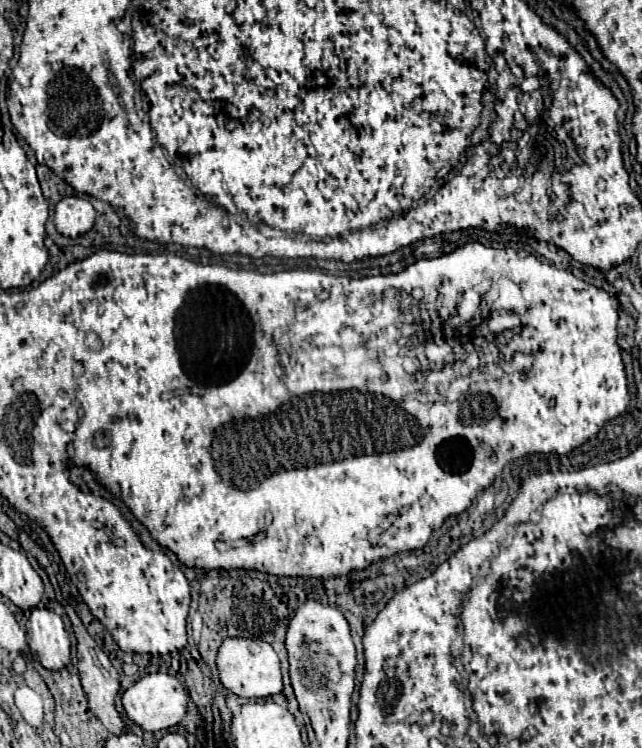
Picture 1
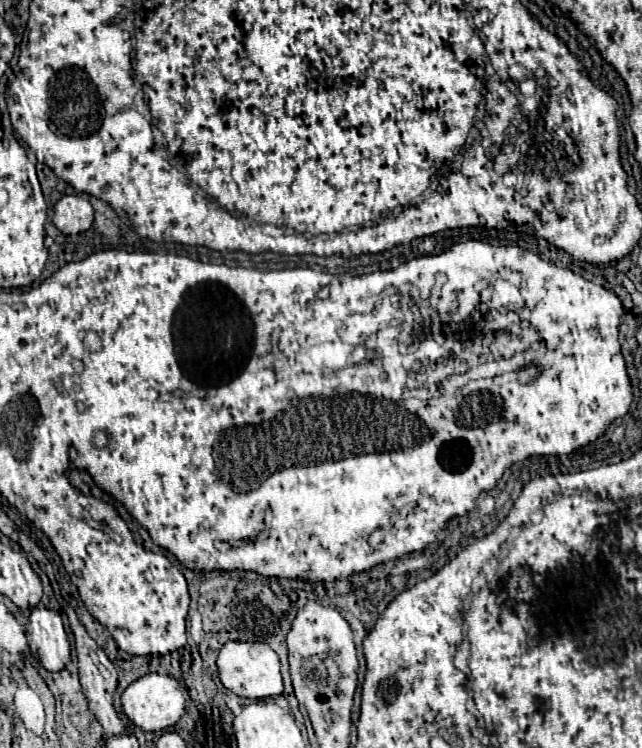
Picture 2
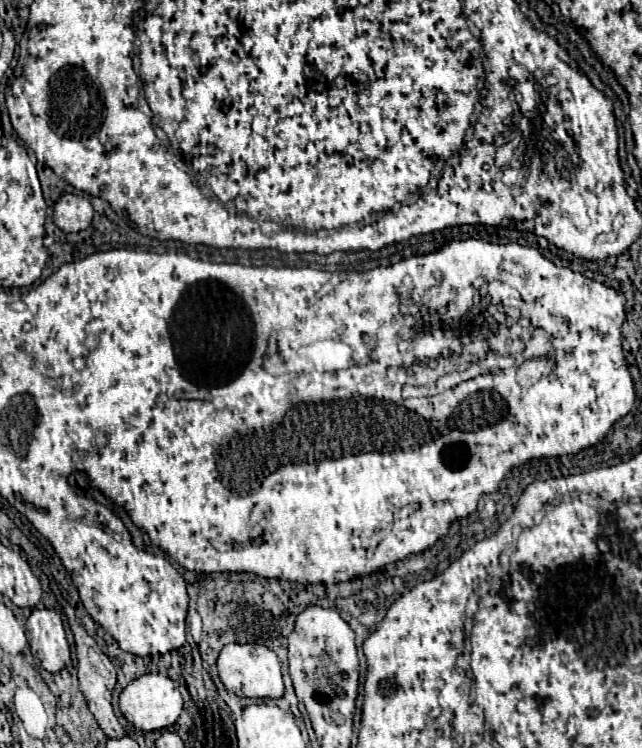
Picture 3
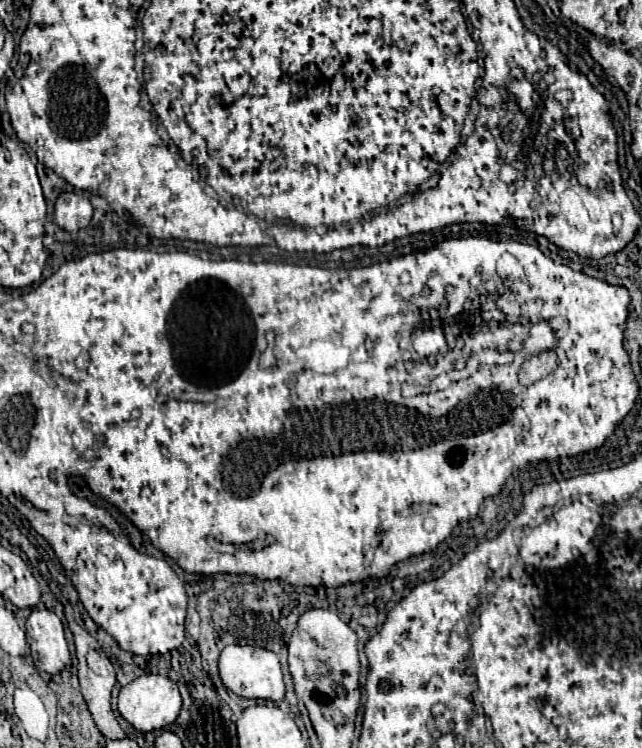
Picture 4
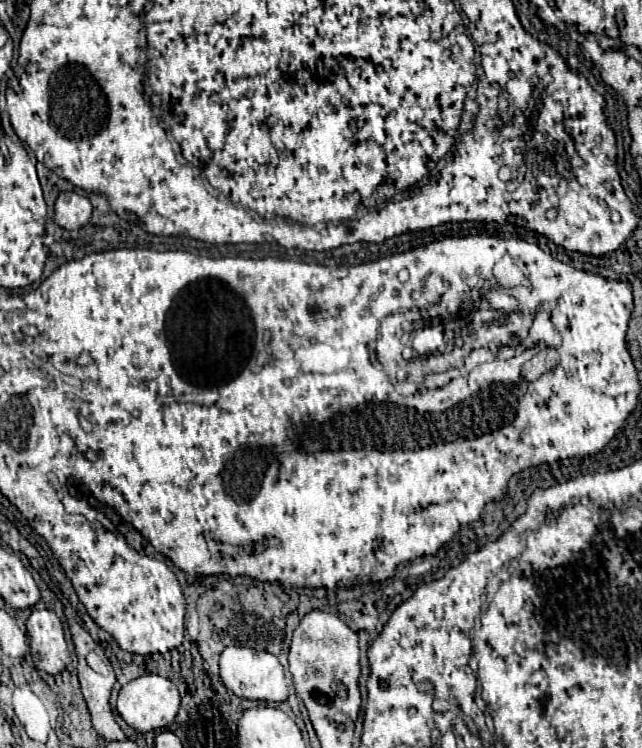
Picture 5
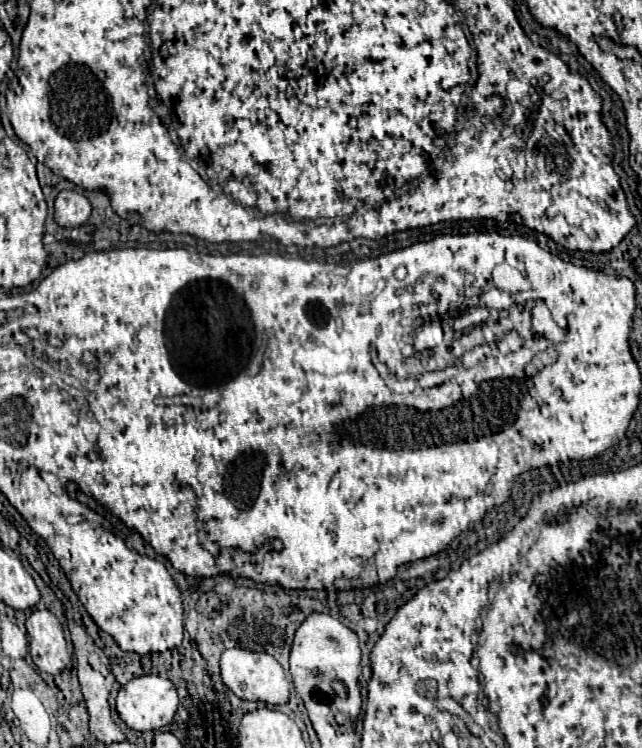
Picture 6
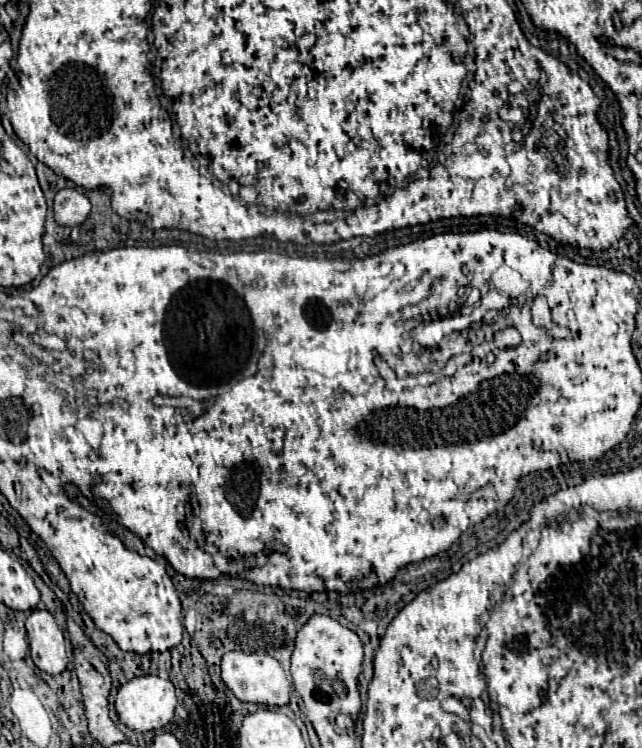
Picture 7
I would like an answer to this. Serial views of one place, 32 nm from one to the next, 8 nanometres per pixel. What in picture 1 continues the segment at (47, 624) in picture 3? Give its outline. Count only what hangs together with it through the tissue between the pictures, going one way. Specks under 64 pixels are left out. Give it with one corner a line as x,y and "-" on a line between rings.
44,606
32,610
25,625
28,646
38,654
46,670
62,670
70,664
70,638
62,618

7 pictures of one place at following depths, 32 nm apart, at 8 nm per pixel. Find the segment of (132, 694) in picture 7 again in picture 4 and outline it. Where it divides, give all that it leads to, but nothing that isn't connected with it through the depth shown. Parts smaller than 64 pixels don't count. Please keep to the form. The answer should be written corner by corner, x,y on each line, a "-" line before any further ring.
144,674
132,680
130,684
122,686
118,696
118,712
128,724
132,724
140,732
152,732
172,724
180,712
180,706
182,706
182,698
178,686
170,678
158,674

